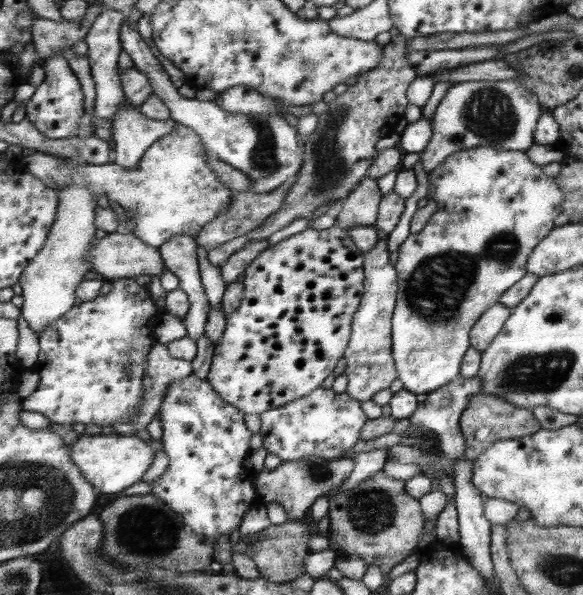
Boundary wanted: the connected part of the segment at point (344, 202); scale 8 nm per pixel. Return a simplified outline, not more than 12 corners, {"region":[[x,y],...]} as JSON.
{"region":[[360,179],[334,217],[347,231],[373,226],[380,197],[375,179]]}

